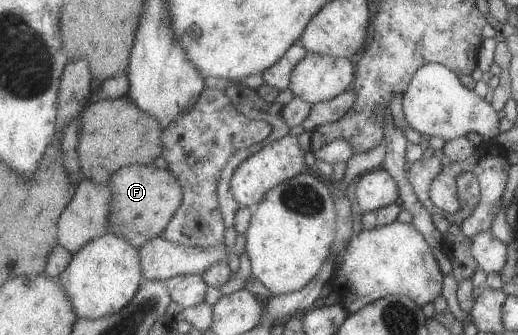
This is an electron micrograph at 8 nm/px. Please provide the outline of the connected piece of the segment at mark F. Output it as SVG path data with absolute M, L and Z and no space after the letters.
M126 165L114 174L109 184L113 193L111 231L138 249L166 233L183 206L185 191L180 180L169 170L150 165Z

